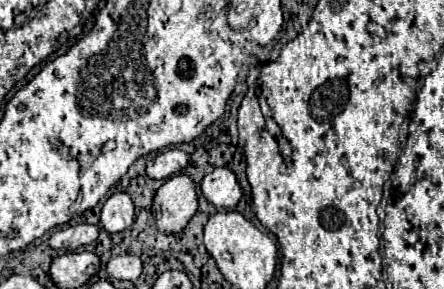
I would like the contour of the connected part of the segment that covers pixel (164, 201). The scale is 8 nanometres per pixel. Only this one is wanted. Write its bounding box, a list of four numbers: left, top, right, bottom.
[152,173,198,233]

